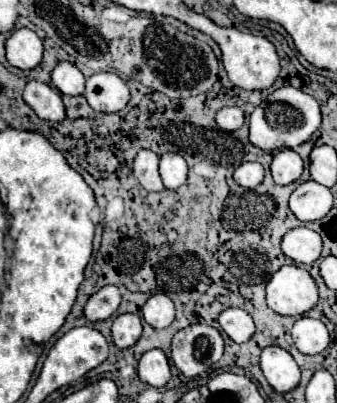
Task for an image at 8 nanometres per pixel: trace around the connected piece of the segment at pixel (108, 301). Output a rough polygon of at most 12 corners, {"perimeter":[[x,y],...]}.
{"perimeter":[[106,285],[88,299],[88,321],[104,321],[122,301],[116,285]]}

